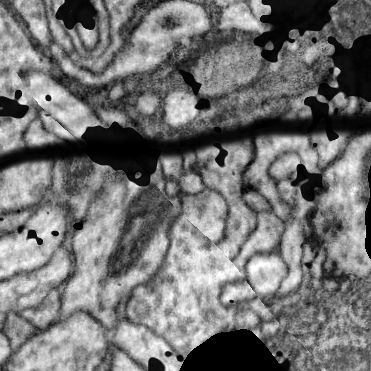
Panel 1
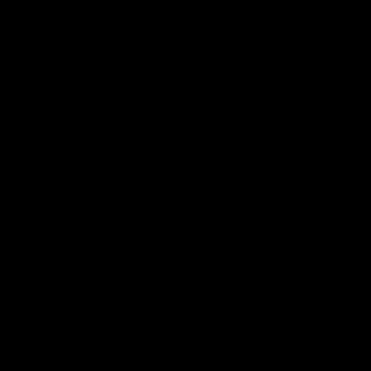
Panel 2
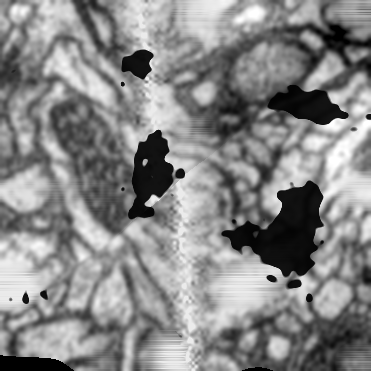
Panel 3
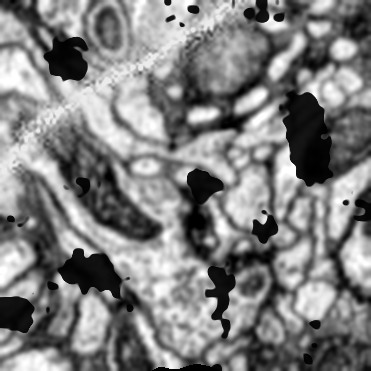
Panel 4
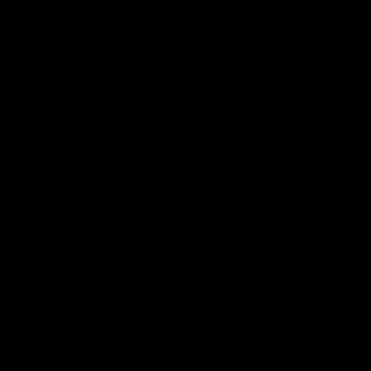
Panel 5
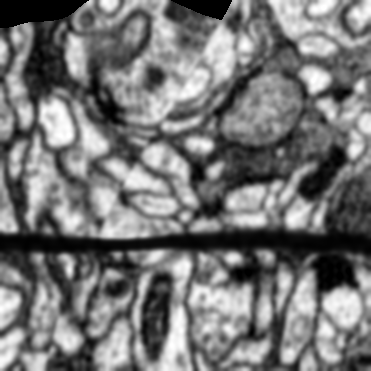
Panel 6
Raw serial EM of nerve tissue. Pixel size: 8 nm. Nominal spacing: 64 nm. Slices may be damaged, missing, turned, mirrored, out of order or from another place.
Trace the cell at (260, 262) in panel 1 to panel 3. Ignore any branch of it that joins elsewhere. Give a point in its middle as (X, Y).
(334, 297)

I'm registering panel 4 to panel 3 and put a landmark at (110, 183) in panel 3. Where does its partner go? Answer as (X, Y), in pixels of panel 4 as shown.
(93, 174)

